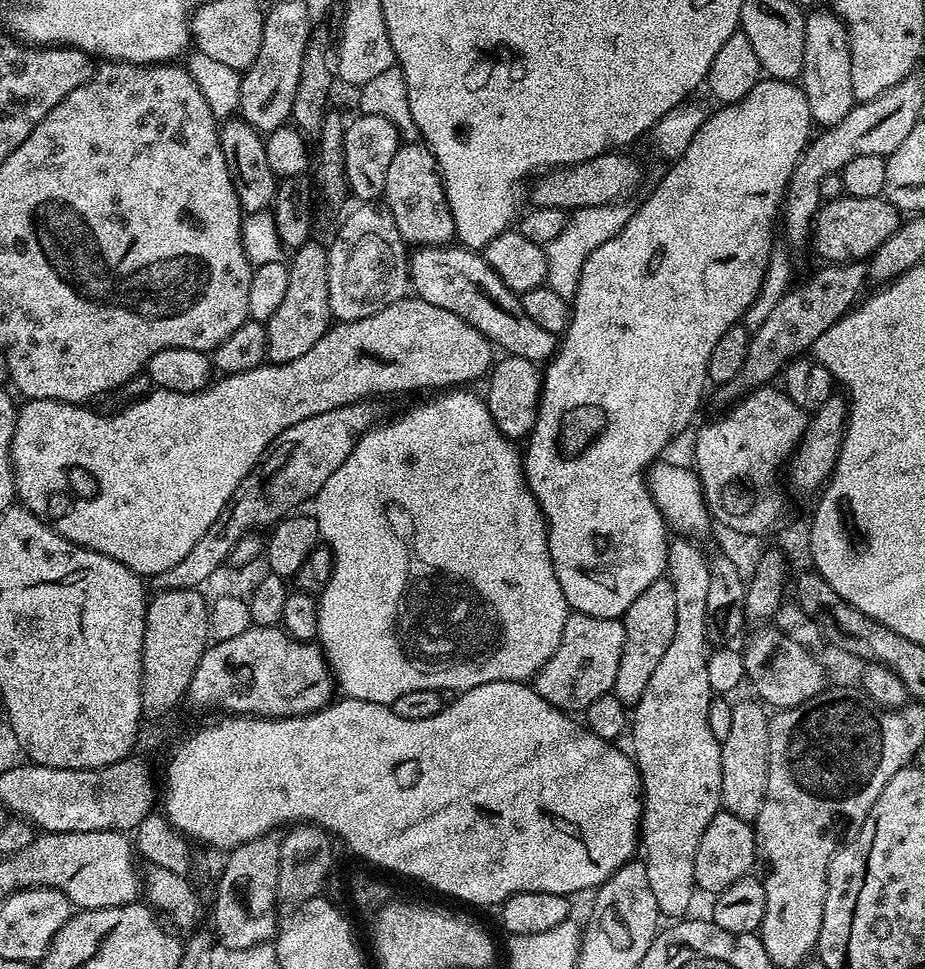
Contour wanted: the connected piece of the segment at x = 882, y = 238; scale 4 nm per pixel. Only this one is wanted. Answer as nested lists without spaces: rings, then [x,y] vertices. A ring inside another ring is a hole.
[[[842,194],[837,200],[821,203],[820,211],[817,212],[816,218],[812,222],[810,248],[813,248],[813,250],[821,256],[821,261],[824,262],[834,264],[864,262],[878,250],[878,246],[882,246],[882,242],[886,242],[886,238],[890,238],[890,234],[894,234],[898,231],[901,223],[902,213],[900,209],[895,208],[895,206],[891,204],[889,200],[885,200],[883,196],[854,198],[853,196]]]

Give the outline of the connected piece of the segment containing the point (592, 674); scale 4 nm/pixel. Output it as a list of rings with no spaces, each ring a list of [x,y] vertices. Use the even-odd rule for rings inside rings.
[[[572,612],[569,615],[566,626],[562,630],[562,638],[545,662],[544,667],[534,677],[534,687],[546,702],[550,702],[559,708],[561,712],[569,714],[582,714],[597,698],[609,695],[614,686],[614,680],[618,678],[618,662],[622,662],[622,646],[624,645],[623,619],[607,620],[606,618],[594,618],[590,614]]]

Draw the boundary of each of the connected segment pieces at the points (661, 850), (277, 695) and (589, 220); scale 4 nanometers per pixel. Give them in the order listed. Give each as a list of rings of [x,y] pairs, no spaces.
[[[676,538],[676,541],[673,539],[668,545],[666,576],[674,586],[678,614],[674,622],[674,638],[670,641],[666,654],[658,661],[642,698],[630,712],[630,752],[640,772],[640,791],[644,802],[644,812],[640,816],[642,859],[646,866],[646,878],[650,881],[650,890],[654,893],[654,902],[658,902],[658,910],[664,918],[683,917],[687,913],[684,911],[691,906],[692,899],[698,896],[694,878],[694,854],[698,854],[698,842],[702,842],[702,834],[706,834],[710,818],[714,818],[714,814],[722,808],[721,741],[710,730],[710,702],[714,693],[707,673],[710,653],[707,598],[714,583],[710,580],[709,557],[696,544],[699,543],[692,538]]]
[[[251,626],[234,638],[218,641],[204,649],[198,670],[194,670],[194,678],[190,678],[187,699],[193,700],[200,708],[224,708],[220,710],[228,714],[265,716],[267,720],[277,720],[305,716],[328,707],[334,700],[332,692],[334,693],[334,673],[328,667],[328,660],[319,643],[295,640],[280,626]]]
[[[617,202],[603,204],[602,206],[590,206],[589,208],[577,208],[569,215],[566,226],[558,238],[554,238],[546,245],[548,253],[548,279],[547,287],[554,290],[554,294],[560,294],[565,301],[571,301],[576,294],[576,287],[582,274],[582,266],[586,258],[595,248],[602,246],[610,238],[614,238],[624,229],[624,223],[628,221],[630,208],[627,203]]]

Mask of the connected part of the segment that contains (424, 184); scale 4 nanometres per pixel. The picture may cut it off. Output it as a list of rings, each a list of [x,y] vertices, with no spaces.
[[[423,142],[401,143],[400,149],[390,158],[390,170],[386,170],[386,186],[383,203],[388,205],[394,222],[398,222],[398,234],[409,246],[444,246],[456,235],[454,218],[446,202],[446,190],[440,180],[434,154]]]

